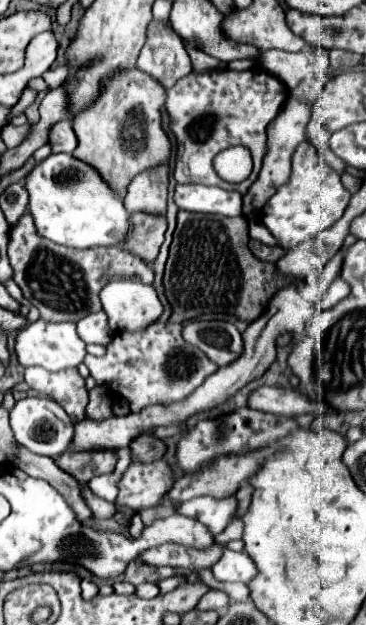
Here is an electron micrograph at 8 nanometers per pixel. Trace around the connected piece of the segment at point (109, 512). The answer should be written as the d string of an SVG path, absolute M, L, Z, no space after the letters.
M82 485L82 487L84 487L84 495L86 495L84 499L86 499L88 507L94 511L94 515L96 515L98 519L110 519L110 517L114 515L114 503L108 503L108 501L96 497L96 495L88 489L88 485Z

